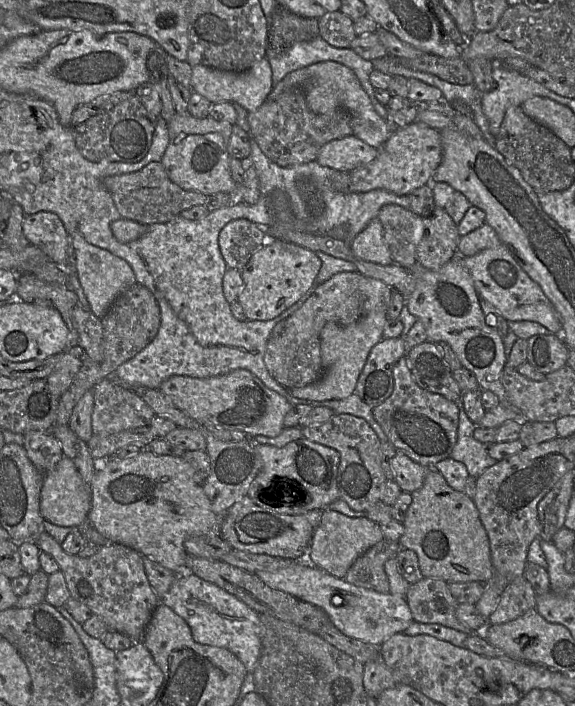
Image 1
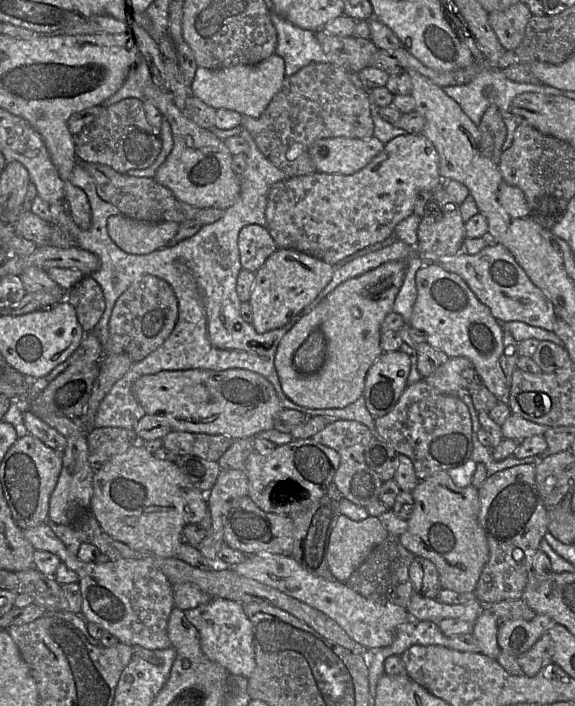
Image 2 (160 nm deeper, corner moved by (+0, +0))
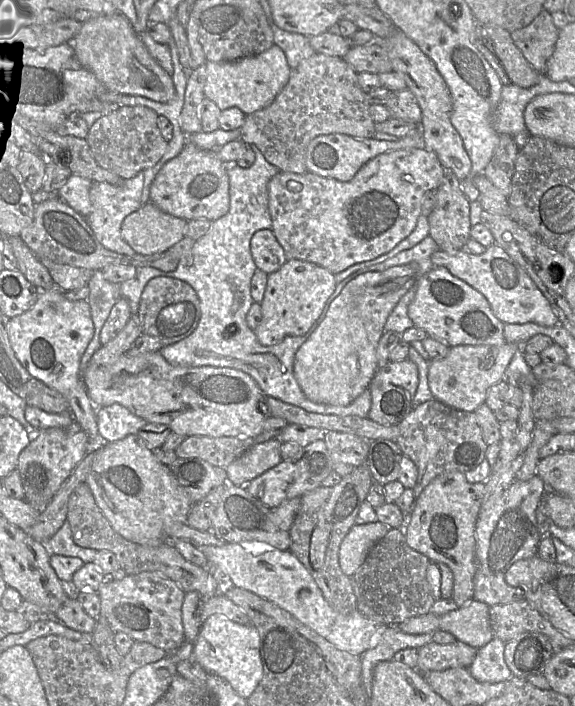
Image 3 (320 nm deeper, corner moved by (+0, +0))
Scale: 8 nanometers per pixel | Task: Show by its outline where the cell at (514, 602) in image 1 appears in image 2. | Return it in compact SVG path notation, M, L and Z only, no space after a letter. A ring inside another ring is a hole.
M537 614L532 620L507 620L499 622L497 643L502 652L512 656L524 654L556 622L543 614Z

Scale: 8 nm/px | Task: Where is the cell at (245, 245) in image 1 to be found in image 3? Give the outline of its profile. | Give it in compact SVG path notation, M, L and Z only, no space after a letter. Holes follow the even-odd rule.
M271 229L256 231L250 240L250 252L258 270L271 274L287 261L282 246Z

